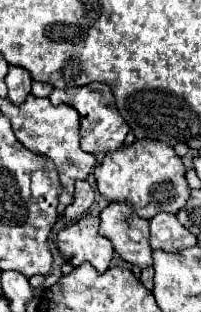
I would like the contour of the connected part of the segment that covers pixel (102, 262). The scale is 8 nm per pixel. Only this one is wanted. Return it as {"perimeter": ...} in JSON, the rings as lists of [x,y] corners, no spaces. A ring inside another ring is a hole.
{"perimeter":[[[86,213],[78,221],[66,225],[56,235],[56,247],[60,255],[72,267],[88,261],[96,271],[106,271],[112,259],[112,243],[98,233],[100,219]]]}

